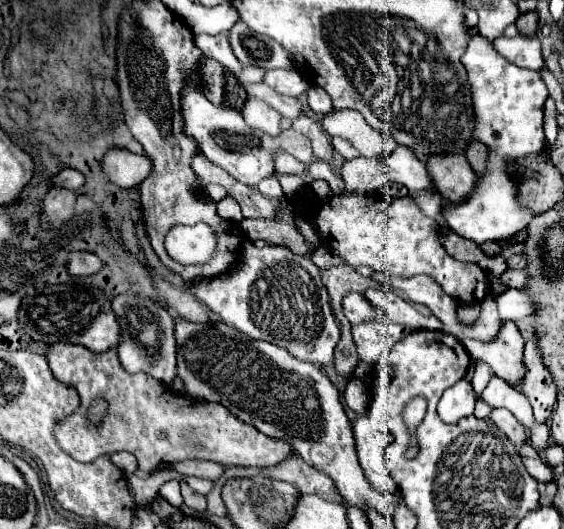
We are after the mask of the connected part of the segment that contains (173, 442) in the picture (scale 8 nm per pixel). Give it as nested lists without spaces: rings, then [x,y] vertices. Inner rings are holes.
[[[54,343],[48,349],[48,365],[72,365],[72,387],[80,395],[80,407],[75,413],[66,417],[56,426],[56,439],[62,445],[62,449],[74,457],[76,461],[90,463],[102,455],[112,455],[116,451],[128,451],[136,455],[138,459],[138,469],[144,473],[152,473],[156,467],[170,465],[174,461],[184,461],[184,459],[206,459],[220,463],[224,467],[272,467],[280,461],[284,461],[288,455],[292,455],[290,445],[284,441],[266,437],[264,433],[258,433],[252,425],[242,423],[236,419],[226,407],[218,403],[202,403],[194,401],[186,395],[174,395],[168,387],[158,383],[146,373],[136,373],[130,375],[122,369],[118,363],[116,349],[108,349],[104,353],[94,353],[82,345],[70,345],[70,343]],[[104,397],[108,401],[108,411],[104,416],[101,425],[93,425],[86,417],[90,411],[90,405],[94,399]]]

